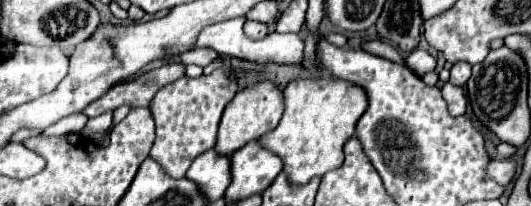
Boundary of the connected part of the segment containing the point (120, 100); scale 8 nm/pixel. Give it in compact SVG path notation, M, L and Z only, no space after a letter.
M170 61L164 63L158 69L152 69L128 83L120 83L118 87L112 87L104 97L90 103L90 107L84 109L88 117L98 117L106 111L114 111L120 105L128 105L130 109L138 107L150 107L154 95L168 83L176 81L176 75L186 75L186 65L182 61Z

